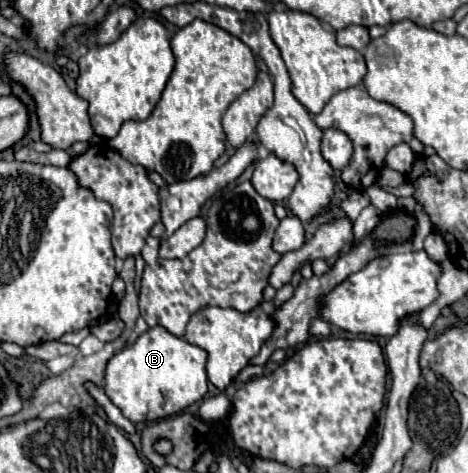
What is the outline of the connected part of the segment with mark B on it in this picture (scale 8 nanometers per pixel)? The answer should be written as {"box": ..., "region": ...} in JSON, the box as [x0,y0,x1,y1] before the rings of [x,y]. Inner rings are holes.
{"box":[104,326,208,422],"region":[[[154,326],[108,360],[104,390],[130,422],[166,418],[182,412],[206,396],[206,362],[208,354],[202,348],[170,334],[162,326]]]}

